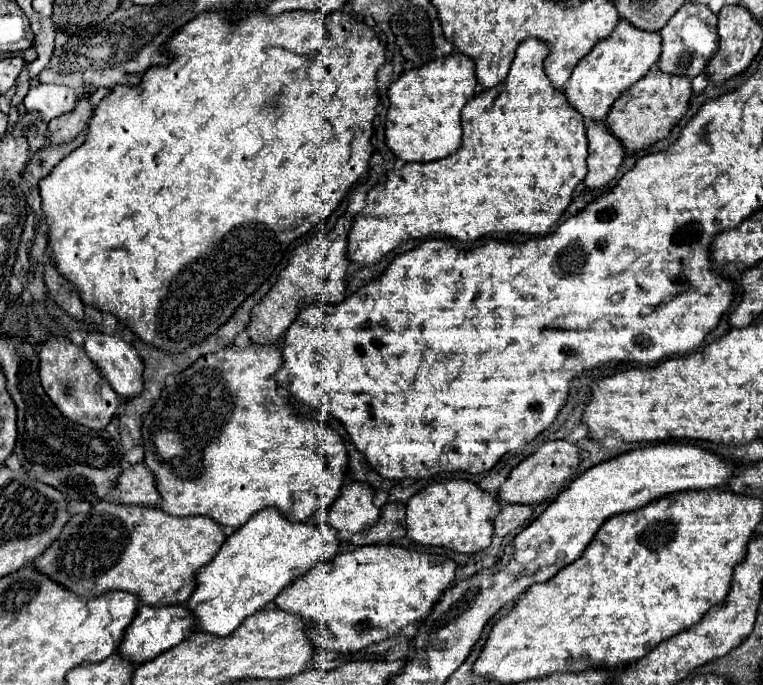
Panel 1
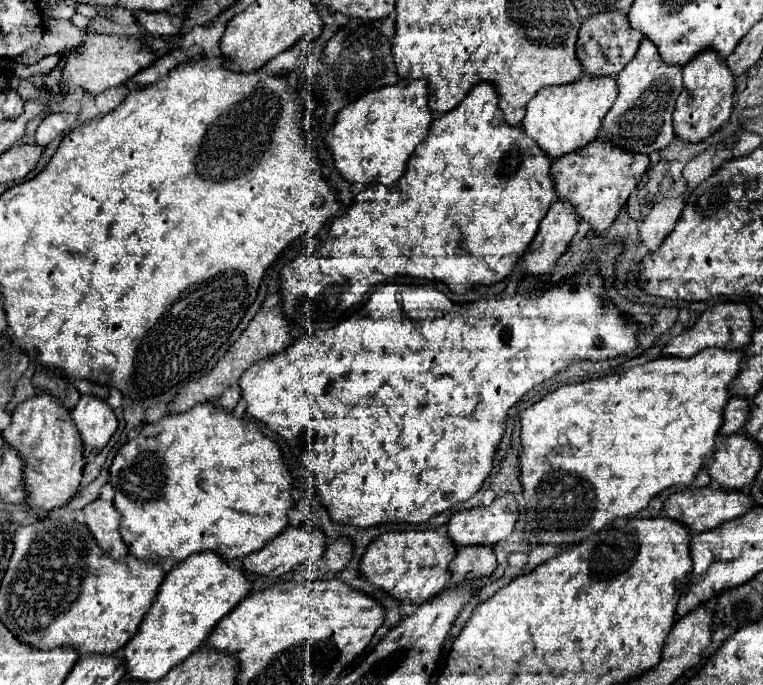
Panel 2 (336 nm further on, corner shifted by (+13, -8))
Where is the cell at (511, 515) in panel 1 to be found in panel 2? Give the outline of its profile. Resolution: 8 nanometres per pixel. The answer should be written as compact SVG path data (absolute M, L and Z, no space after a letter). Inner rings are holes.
M461 548L457 550L457 556L449 564L451 584L459 586L467 580L477 580L491 576L497 568L497 560L493 554L493 548Z

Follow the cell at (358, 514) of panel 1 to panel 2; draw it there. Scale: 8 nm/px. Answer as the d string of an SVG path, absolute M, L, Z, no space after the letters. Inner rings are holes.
M285 528L265 548L243 558L243 570L247 574L283 576L295 568L295 564L313 562L323 556L325 534L319 530L307 532L307 528Z

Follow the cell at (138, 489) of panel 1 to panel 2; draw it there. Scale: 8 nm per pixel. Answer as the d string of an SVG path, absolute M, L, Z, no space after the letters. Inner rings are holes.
M95 500L85 506L85 524L99 548L113 560L125 560L129 554L119 534L119 514L111 500Z

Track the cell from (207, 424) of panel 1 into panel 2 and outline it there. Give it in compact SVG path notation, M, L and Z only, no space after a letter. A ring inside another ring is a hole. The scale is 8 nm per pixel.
M197 404L183 414L167 414L159 422L145 424L135 438L123 444L111 464L109 484L115 490L113 506L121 514L121 538L129 554L139 560L185 560L195 552L213 550L225 562L241 560L257 552L287 528L287 512L293 508L289 474L275 442L265 438L251 420L235 418L211 404Z

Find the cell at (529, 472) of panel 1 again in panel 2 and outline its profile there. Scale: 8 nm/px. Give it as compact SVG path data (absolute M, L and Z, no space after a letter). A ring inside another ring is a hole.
M511 494L499 496L489 508L471 508L451 516L447 536L455 546L495 546L505 540L517 522L517 502Z

